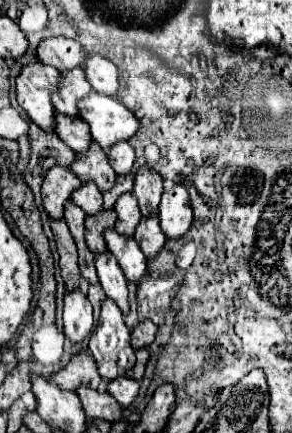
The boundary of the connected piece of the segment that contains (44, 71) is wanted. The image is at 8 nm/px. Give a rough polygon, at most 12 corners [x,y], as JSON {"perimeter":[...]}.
{"perimeter":[[43,63],[17,77],[17,103],[53,131],[61,73]]}

